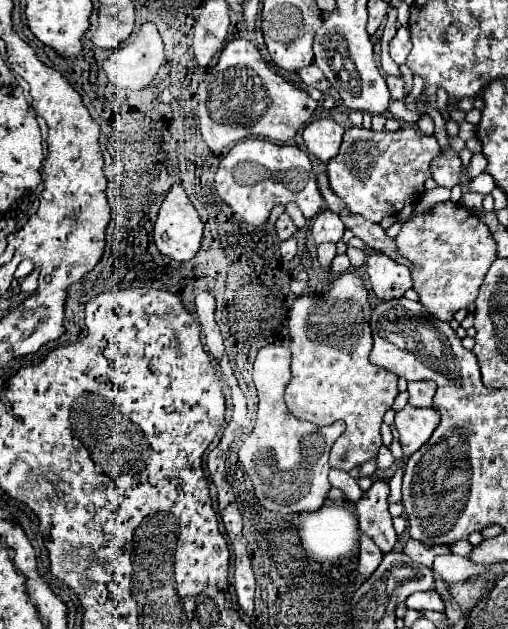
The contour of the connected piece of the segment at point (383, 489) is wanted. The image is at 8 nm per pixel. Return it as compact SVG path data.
M375 482L371 490L367 490L363 498L357 502L359 530L373 538L383 554L389 554L397 542L393 520L387 510L387 498L389 498L387 482Z

